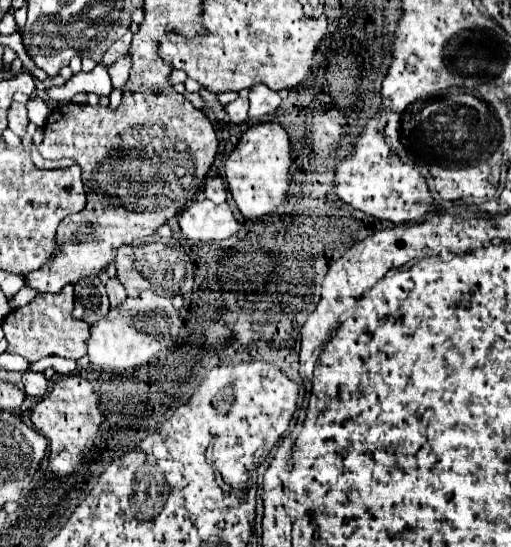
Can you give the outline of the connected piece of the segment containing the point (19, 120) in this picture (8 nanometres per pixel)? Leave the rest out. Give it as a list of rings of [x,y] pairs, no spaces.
[[[12,102],[10,112],[8,112],[8,128],[22,138],[26,134],[26,126],[28,126],[26,108],[22,104],[18,104],[18,102]]]

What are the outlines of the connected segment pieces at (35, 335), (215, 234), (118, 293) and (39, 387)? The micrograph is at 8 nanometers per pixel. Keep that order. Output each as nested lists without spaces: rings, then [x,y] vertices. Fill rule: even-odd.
[[[64,286],[58,294],[38,294],[30,304],[24,308],[12,310],[4,322],[4,338],[8,340],[8,354],[20,354],[26,362],[34,364],[46,356],[60,356],[60,358],[82,358],[86,354],[86,340],[90,338],[90,326],[72,318],[74,310],[74,294],[72,286]]]
[[[194,200],[182,208],[178,224],[186,238],[200,242],[221,242],[236,234],[240,226],[228,204],[214,204],[210,200]]]
[[[106,278],[106,280],[104,280],[104,284],[106,284],[108,298],[110,298],[110,306],[118,306],[120,302],[124,302],[126,292],[124,292],[124,286],[120,284],[120,280],[118,280],[118,278]]]
[[[26,370],[24,372],[24,392],[26,392],[26,396],[42,398],[48,392],[48,380],[44,378],[44,374]]]

